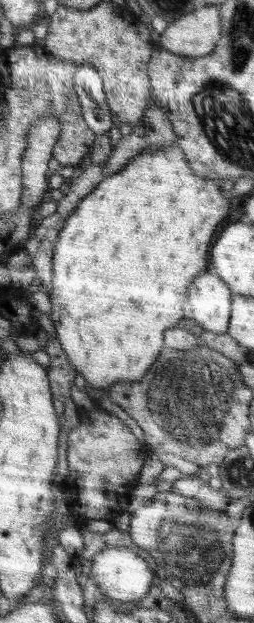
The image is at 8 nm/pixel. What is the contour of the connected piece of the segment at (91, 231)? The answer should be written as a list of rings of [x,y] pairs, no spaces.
[[[177,143],[159,150],[145,148],[130,161],[123,170],[104,178],[83,200],[80,200],[77,208],[66,219],[60,230],[53,253],[53,280],[49,297],[53,306],[51,320],[57,330],[56,338],[59,338],[61,348],[65,350],[73,368],[77,370],[76,374],[81,374],[85,378],[87,386],[91,384],[95,388],[111,387],[119,382],[131,384],[140,381],[147,369],[159,357],[164,346],[163,332],[167,328],[177,326],[177,322],[183,318],[183,302],[185,302],[183,298],[187,296],[187,288],[197,278],[197,274],[201,274],[207,268],[209,248],[213,242],[213,234],[217,230],[215,226],[227,216],[229,210],[229,198],[223,196],[221,188],[213,180],[197,178],[191,172],[184,152]]]

